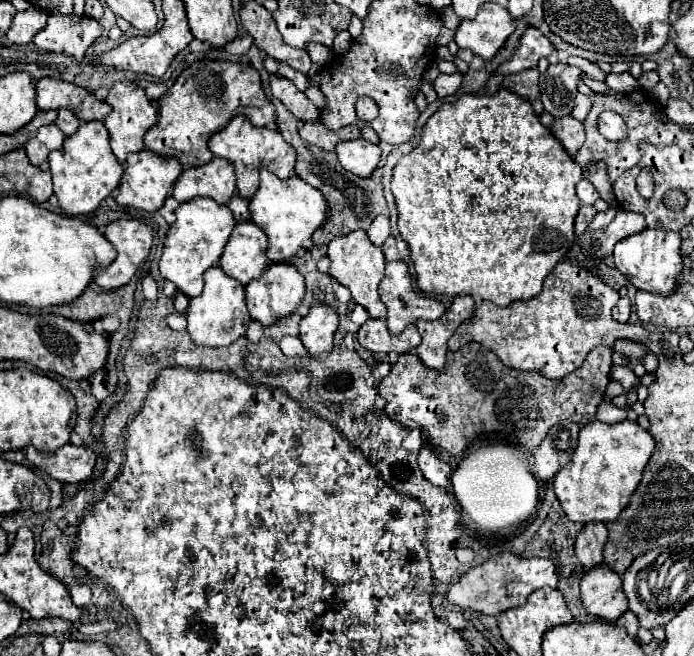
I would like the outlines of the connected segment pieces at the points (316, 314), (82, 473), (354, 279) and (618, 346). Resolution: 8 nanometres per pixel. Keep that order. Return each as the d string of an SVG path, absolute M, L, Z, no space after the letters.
M315 303L309 309L309 313L299 323L299 339L303 341L311 357L321 357L331 353L337 325L339 317L333 307L325 303Z
M71 443L55 451L37 451L35 447L25 447L23 451L39 471L61 483L81 483L89 479L97 461L89 447L77 447Z
M351 231L347 235L339 235L335 237L331 243L329 243L329 249L327 249L327 255L331 259L331 269L329 269L329 275L335 277L341 285L345 285L351 295L353 295L353 301L363 305L371 317L385 317L387 315L387 307L383 305L383 301L379 299L379 293L377 293L377 287L379 287L379 281L383 279L383 273L385 273L385 255L383 255L383 249L373 245L367 237L365 231Z
M617 339L613 343L613 351L625 355L625 357L637 357L637 359L643 359L645 353L647 353L647 347L631 341L631 339Z

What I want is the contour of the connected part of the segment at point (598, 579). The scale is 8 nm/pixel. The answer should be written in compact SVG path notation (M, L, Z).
M597 565L581 577L583 607L605 621L615 621L627 611L627 599L621 591L621 575L607 565Z

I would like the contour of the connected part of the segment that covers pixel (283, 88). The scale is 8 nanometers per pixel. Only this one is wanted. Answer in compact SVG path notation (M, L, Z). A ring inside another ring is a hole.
M271 75L271 93L277 97L297 119L301 121L317 121L319 109L305 97L303 91L299 91L289 79L281 75Z

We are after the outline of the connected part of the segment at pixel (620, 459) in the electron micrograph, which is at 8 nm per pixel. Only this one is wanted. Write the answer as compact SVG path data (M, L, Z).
M625 419L613 425L601 421L587 423L579 433L579 445L571 461L553 479L555 495L567 519L577 523L607 523L617 519L641 481L643 467L653 455L653 447L653 437L635 421Z

